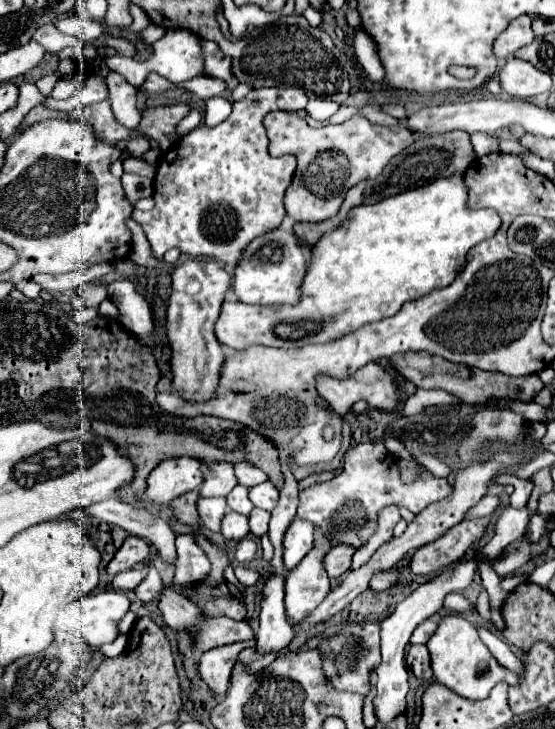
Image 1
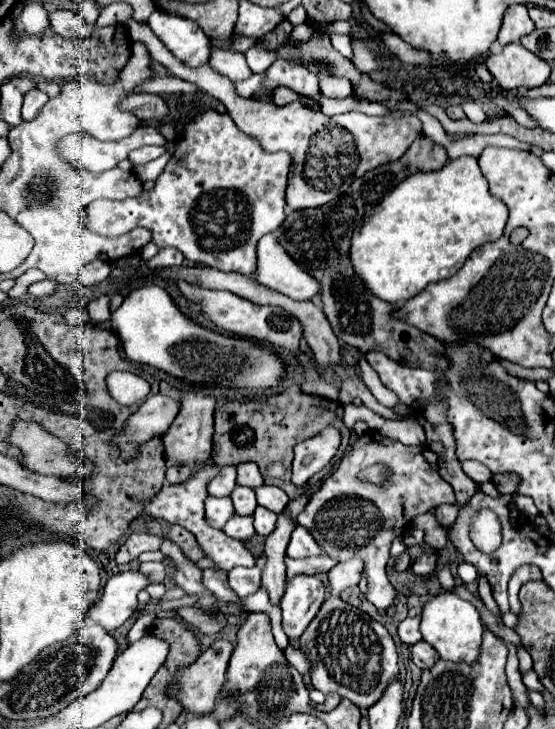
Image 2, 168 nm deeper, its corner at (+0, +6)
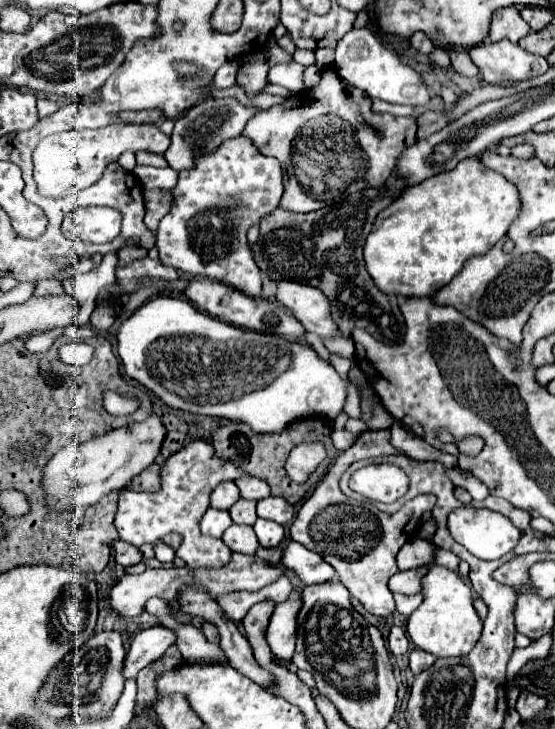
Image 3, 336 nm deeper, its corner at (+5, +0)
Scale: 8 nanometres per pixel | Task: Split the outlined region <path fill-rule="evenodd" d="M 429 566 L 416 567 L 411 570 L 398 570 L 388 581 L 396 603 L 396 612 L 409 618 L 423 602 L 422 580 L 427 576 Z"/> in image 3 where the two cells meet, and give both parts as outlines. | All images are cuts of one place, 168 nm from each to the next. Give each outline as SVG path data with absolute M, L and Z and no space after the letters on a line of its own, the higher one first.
M429 566L416 567L411 570L398 570L388 581L392 592L413 595L422 592L422 580L427 576Z
M392 592L396 603L396 612L406 618L409 618L415 609L423 602L424 592L415 593L413 595L403 595L403 593Z

